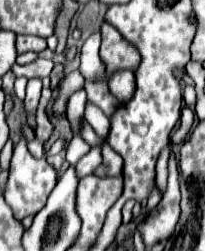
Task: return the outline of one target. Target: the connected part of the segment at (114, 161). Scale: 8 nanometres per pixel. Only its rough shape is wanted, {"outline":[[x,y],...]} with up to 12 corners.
{"outline":[[102,145],[104,167],[94,173],[100,177],[120,175],[120,155]]}

